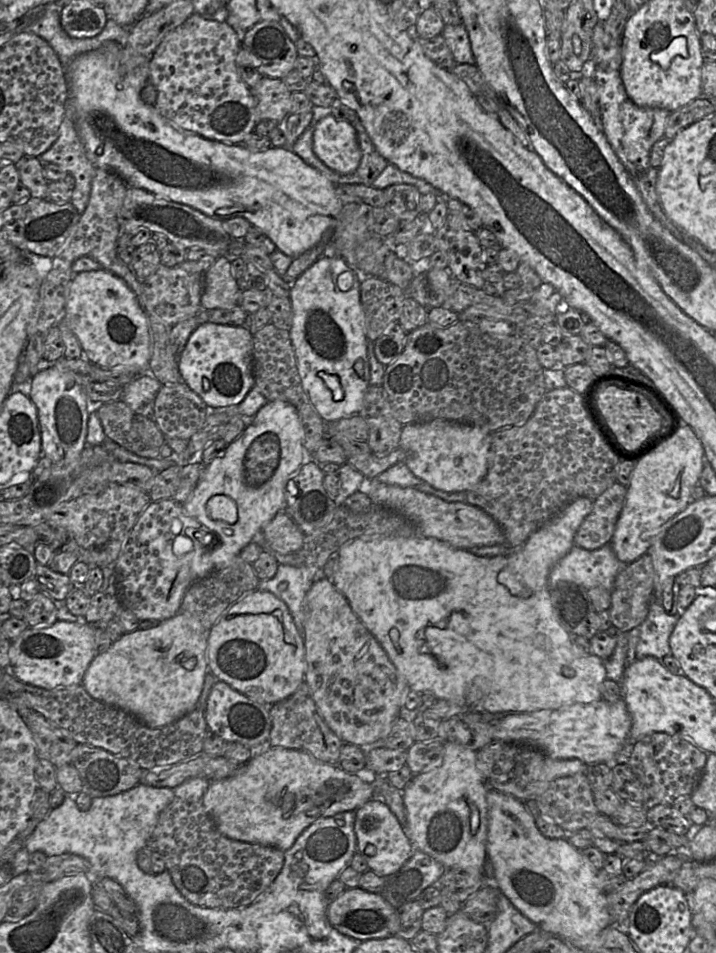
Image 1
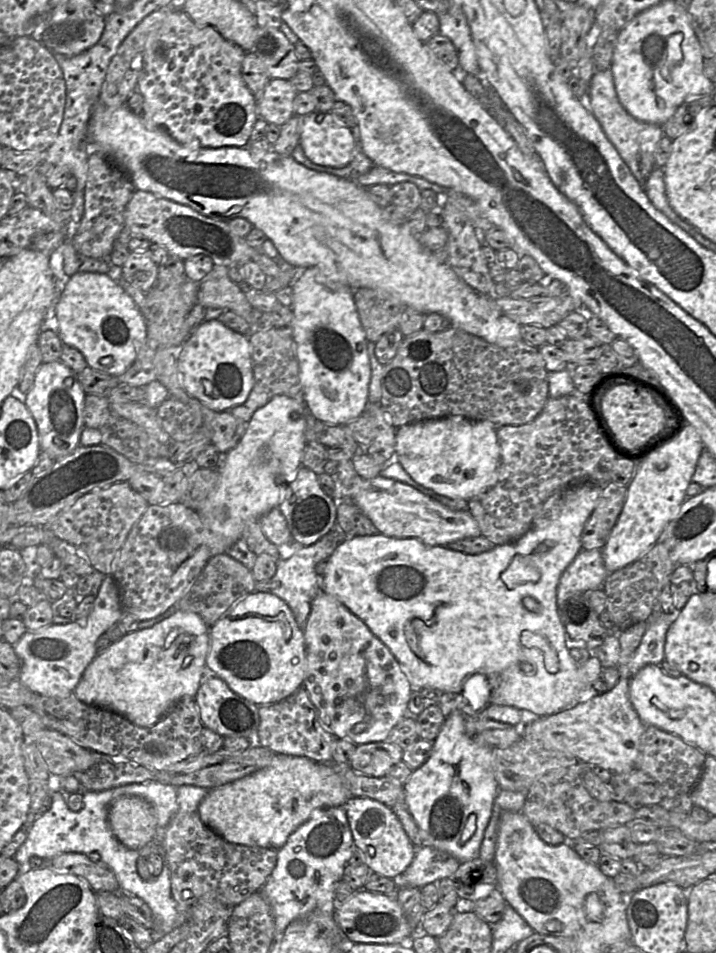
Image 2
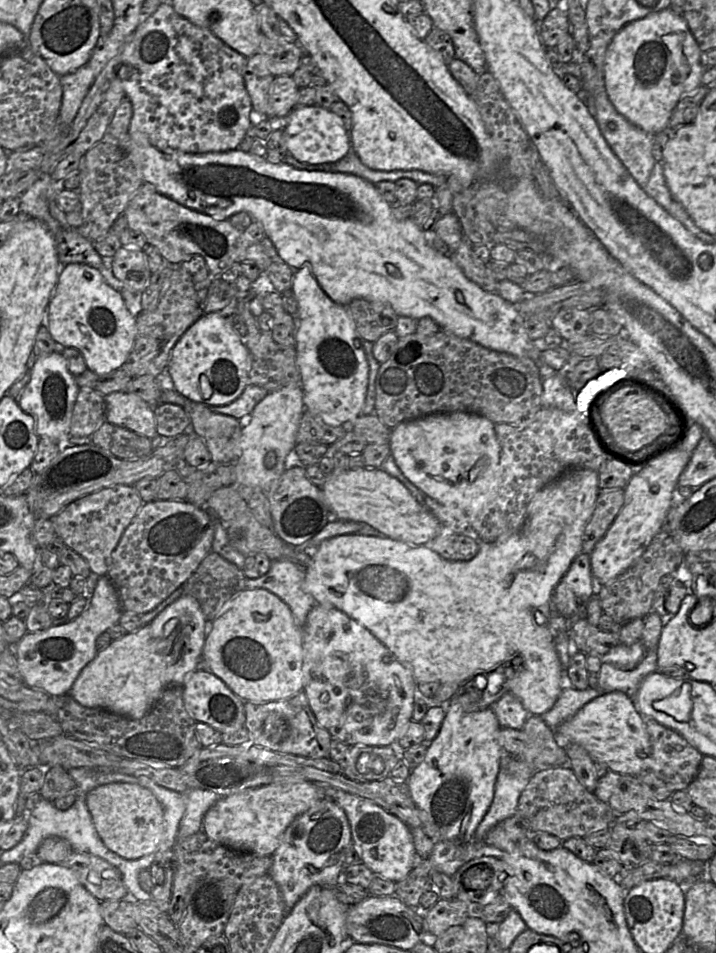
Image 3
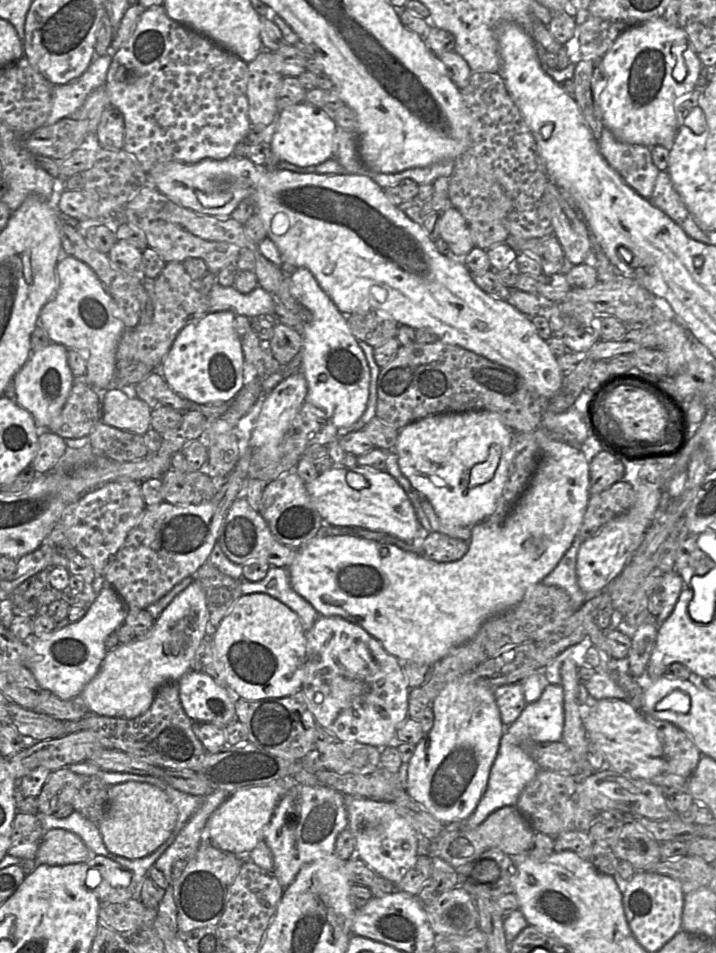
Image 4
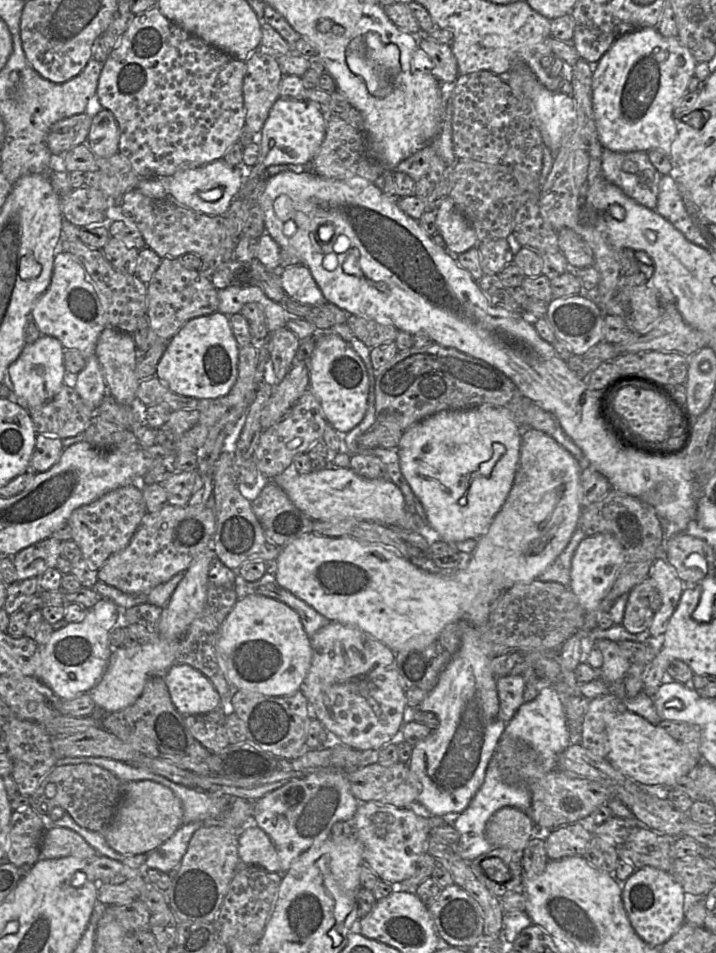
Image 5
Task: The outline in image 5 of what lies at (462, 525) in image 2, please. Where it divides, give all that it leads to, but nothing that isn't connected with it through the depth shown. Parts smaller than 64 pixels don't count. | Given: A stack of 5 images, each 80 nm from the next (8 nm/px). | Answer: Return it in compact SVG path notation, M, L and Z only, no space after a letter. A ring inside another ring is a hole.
M291 464L281 475L271 481L274 481L280 486L291 502L313 521L360 519L388 525L398 525L399 521L402 520L407 513L404 496L399 487L390 479L368 479L357 475L350 468L329 466L319 471L298 474L296 468Z

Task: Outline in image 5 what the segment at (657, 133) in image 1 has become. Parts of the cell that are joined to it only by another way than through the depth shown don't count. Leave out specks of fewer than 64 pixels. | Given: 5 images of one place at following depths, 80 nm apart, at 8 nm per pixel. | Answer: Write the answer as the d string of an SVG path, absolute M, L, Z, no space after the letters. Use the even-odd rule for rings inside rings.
M603 148L601 174L605 181L619 187L638 204L656 210L661 174L650 162L646 151L614 152Z

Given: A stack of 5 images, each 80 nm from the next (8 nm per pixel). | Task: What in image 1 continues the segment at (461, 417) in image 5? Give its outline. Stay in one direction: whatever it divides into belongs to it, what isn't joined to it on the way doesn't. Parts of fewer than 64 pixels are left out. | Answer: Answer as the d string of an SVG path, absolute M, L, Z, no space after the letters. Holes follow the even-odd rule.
M436 419L403 426L399 448L404 452L406 466L422 481L445 492L467 492L487 474L492 433L469 424Z

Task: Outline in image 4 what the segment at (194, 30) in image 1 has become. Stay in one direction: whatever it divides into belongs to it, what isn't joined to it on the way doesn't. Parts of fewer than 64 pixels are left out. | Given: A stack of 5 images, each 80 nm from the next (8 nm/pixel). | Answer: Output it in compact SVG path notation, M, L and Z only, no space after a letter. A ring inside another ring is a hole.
M163 5L146 9L129 39L116 51L112 52L105 89L111 106L119 109L125 122L125 136L123 149L132 154L146 173L163 162L178 161L182 163L197 163L205 159L222 160L233 155L235 146L249 133L252 124L249 119L249 102L247 98L248 63L237 55L224 49L200 33L172 20Z

